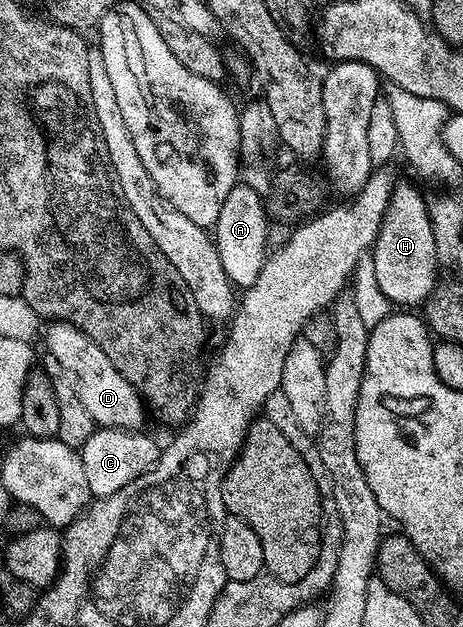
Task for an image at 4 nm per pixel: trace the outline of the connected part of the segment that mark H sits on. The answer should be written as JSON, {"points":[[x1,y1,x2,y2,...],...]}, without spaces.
{"points":[[404,182,397,183,388,199,384,221,370,249,370,259,378,286,392,306,423,305,438,288,436,243,429,209,429,201,420,197,419,190]]}

